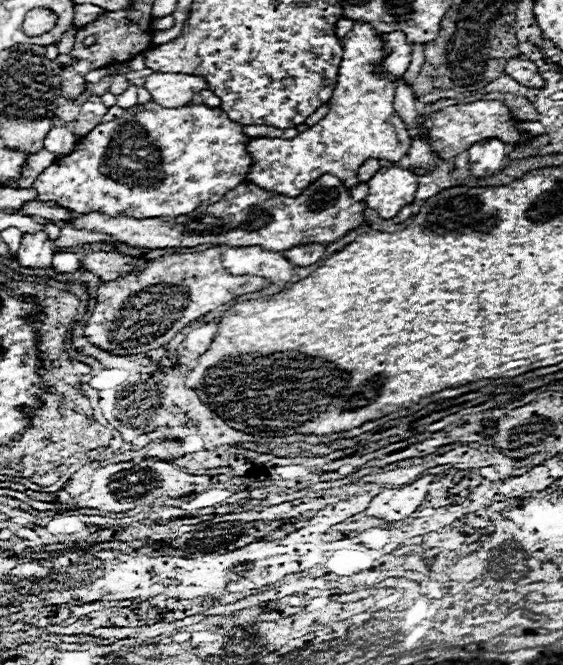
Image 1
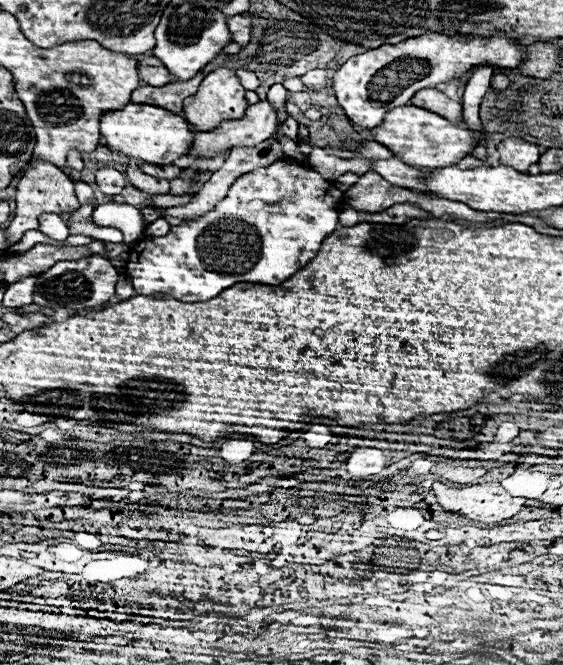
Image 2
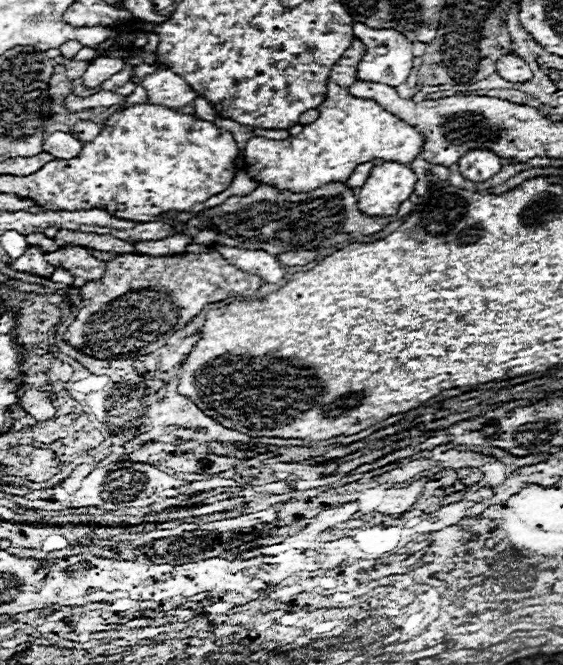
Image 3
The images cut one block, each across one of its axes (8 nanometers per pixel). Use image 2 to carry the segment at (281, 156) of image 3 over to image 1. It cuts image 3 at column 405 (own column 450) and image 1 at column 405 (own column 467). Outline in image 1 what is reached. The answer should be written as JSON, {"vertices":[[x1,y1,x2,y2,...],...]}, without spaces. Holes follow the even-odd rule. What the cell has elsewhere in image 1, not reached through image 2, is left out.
{"vertices":[[356,22,354,28,342,38,342,48,344,58,328,102,330,112,316,126,290,140,252,138,246,150,254,156,254,164,250,166,246,182,296,198,324,174,334,174,346,188,352,188,356,186,356,170,368,158,400,162,408,154,412,136,392,106,394,82,374,74,374,66,382,60,382,42,378,32,368,24]]}

